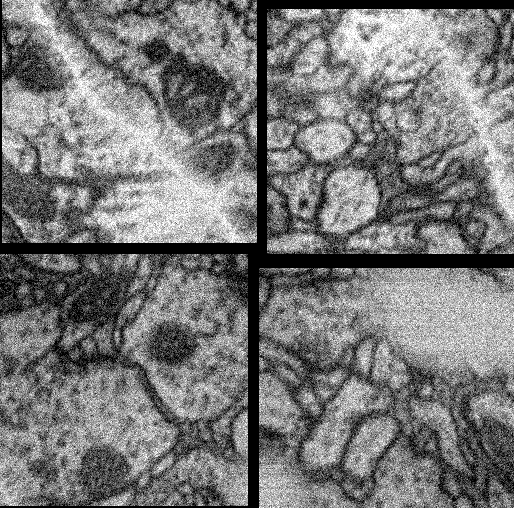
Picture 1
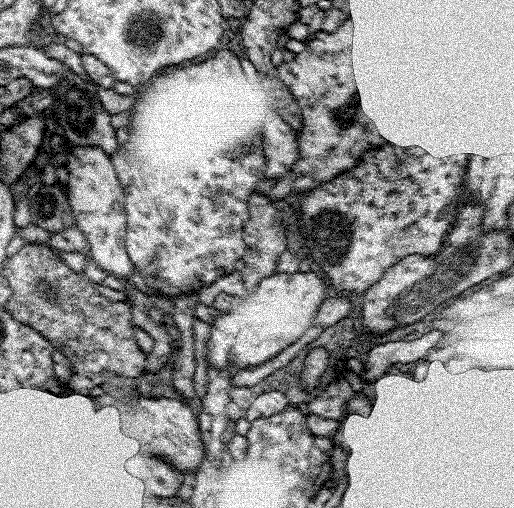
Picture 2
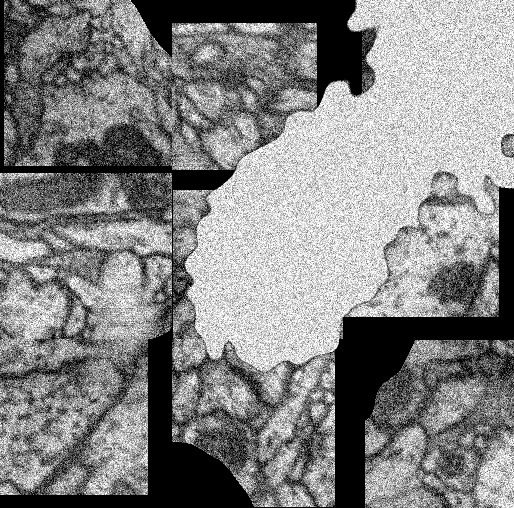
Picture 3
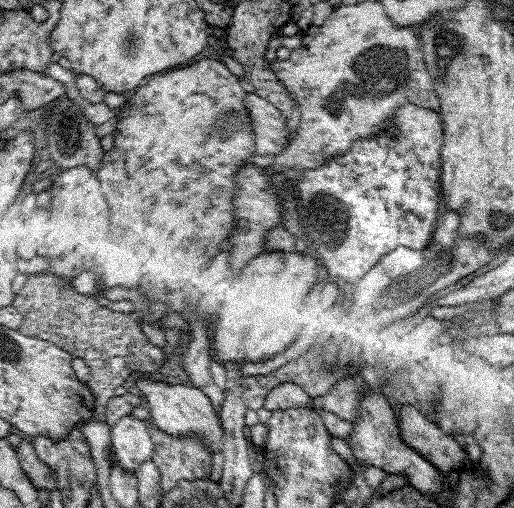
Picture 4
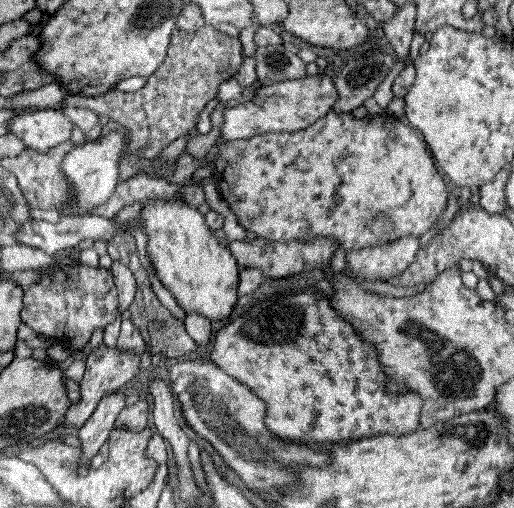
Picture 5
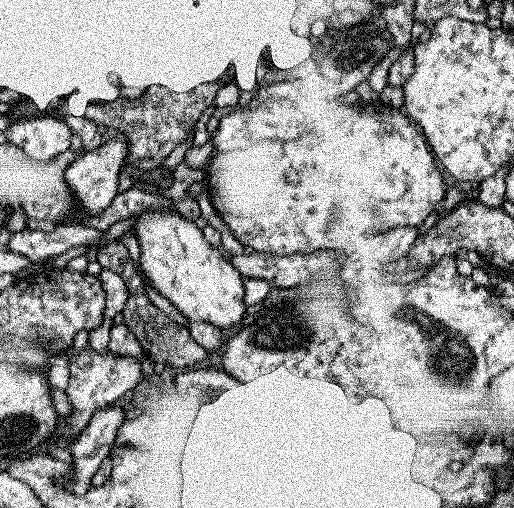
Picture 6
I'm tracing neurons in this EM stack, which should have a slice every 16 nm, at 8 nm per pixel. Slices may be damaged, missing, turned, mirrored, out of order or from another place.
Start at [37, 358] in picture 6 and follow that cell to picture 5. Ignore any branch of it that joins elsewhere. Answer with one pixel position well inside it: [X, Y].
[58, 352]

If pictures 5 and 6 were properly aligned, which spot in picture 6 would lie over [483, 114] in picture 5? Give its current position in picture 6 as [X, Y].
[487, 109]

